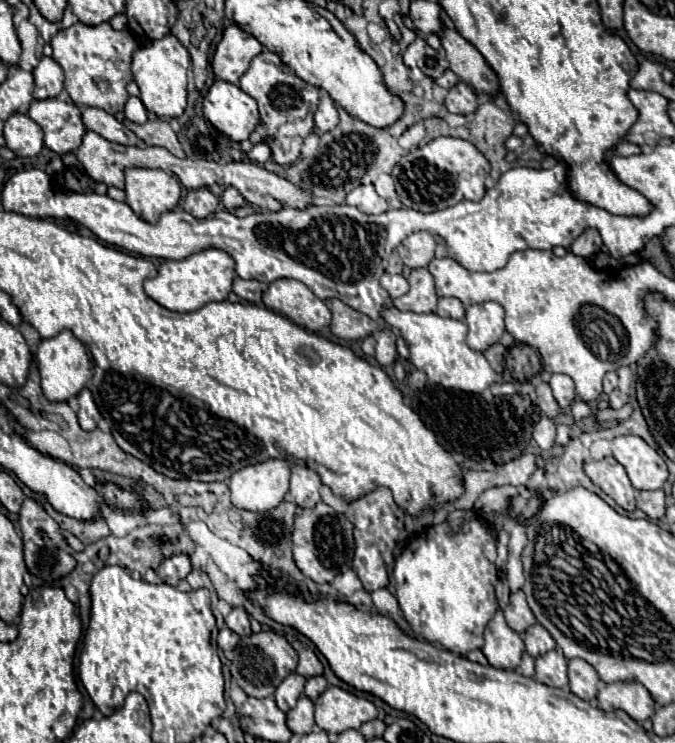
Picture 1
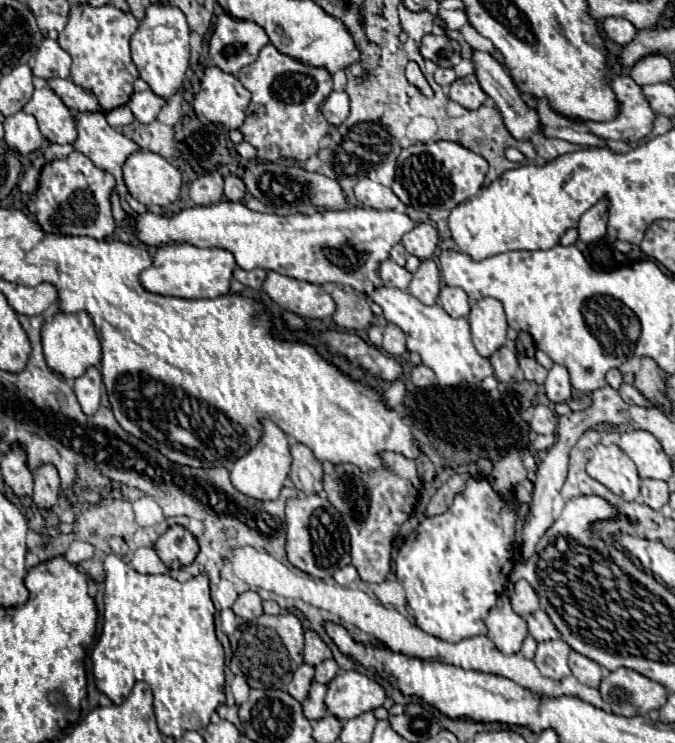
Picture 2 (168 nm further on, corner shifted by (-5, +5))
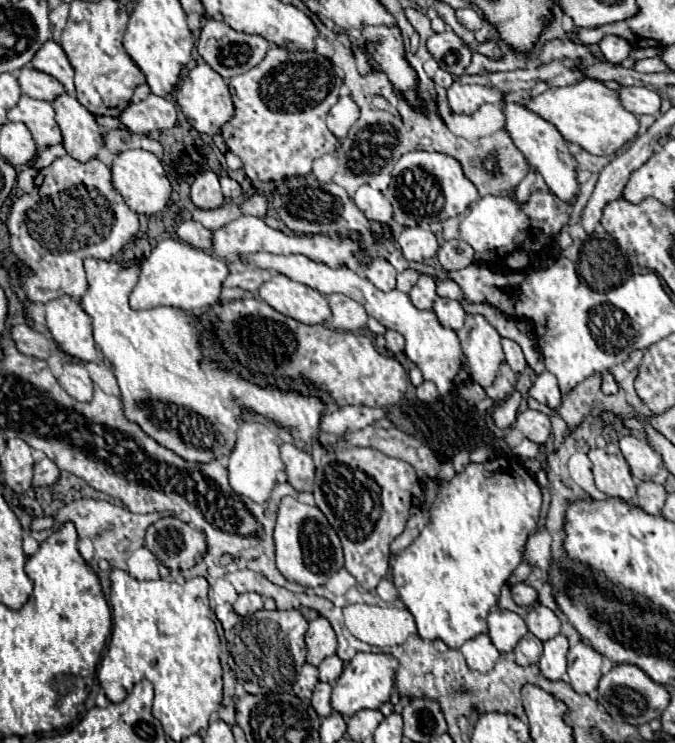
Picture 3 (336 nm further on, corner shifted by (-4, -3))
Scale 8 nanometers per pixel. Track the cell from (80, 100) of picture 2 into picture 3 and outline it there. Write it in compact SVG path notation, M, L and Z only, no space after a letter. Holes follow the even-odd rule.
M22 67L16 77L22 93L28 97L54 101L60 93L64 93L64 87L52 75L46 75L34 67Z

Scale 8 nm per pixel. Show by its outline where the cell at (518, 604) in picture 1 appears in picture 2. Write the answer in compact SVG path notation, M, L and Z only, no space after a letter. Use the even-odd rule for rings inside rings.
M519 579L515 583L515 589L511 593L511 605L513 605L513 611L521 617L527 617L529 613L535 613L539 609L539 599L533 587L525 579Z

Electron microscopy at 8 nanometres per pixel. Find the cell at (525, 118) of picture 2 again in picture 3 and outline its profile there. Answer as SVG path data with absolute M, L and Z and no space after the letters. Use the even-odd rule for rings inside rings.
M506 103L504 105L504 115L506 115L506 131L512 137L514 145L524 153L524 157L528 159L528 163L544 177L548 189L564 203L574 203L578 193L580 193L580 185L576 179L576 159L570 155L568 145L564 141L564 137L560 135L560 131L544 121L540 115L528 111L524 105L518 103Z

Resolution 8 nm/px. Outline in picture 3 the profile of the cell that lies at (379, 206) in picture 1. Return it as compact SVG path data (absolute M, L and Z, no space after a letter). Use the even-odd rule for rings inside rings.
M362 185L356 191L354 203L370 221L378 221L382 225L392 221L392 205L390 205L390 201L380 191L372 189L370 185Z

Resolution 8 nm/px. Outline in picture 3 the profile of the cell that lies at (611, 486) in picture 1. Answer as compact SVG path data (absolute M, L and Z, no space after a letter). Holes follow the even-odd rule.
M608 443L602 449L600 447L590 449L588 457L592 461L592 473L594 473L596 487L602 493L610 497L620 497L626 501L636 497L636 481L616 443Z

